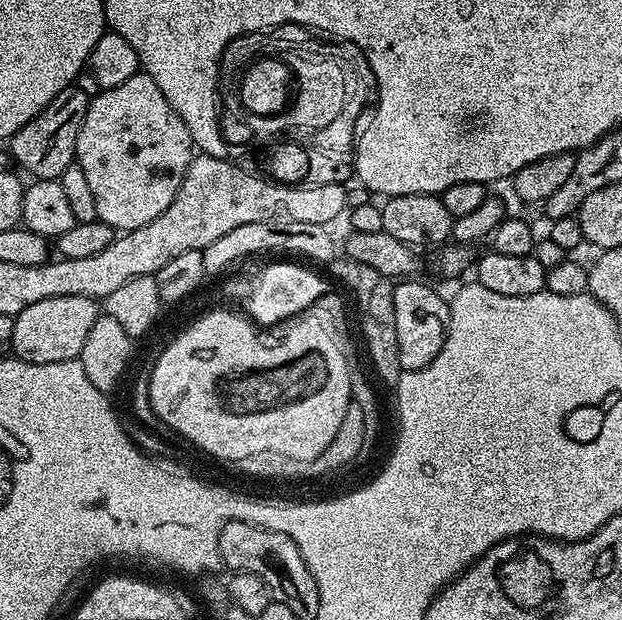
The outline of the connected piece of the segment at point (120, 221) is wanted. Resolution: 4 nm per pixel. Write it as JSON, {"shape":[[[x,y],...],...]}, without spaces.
{"shape":[[[136,72],[129,76],[129,80],[125,80],[125,84],[100,90],[88,101],[85,120],[75,145],[75,162],[89,180],[93,201],[97,203],[98,221],[109,224],[116,232],[136,230],[149,224],[149,220],[161,216],[161,212],[173,204],[192,157],[193,143],[189,128],[185,128],[181,116],[173,112],[169,100],[161,96],[161,88],[153,84],[149,75]]]}

